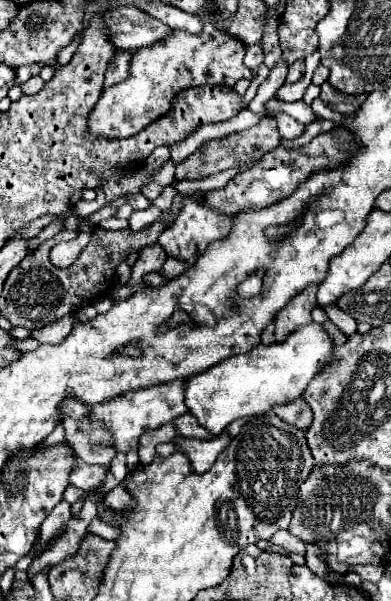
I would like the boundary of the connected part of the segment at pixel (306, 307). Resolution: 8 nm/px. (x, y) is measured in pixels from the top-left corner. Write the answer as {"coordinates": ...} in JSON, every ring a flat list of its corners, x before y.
{"coordinates":[[318,285,308,287,306,291,302,291,296,297,292,297,290,303,284,309,278,311,278,315,274,319,274,325,276,325,274,337,276,337,278,343,282,343,286,339,286,335,296,331,298,327,308,325,312,321,310,313,318,305,316,303,316,289,318,289]]}

